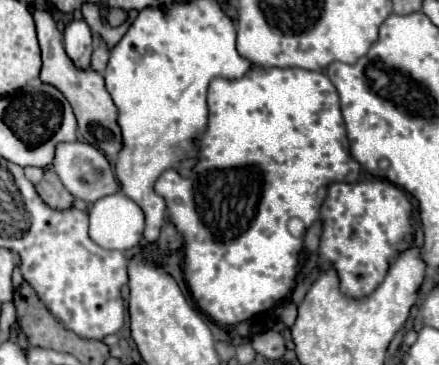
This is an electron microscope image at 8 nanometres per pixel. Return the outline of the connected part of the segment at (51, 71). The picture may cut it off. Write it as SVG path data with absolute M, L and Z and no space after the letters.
M35 8L33 10L33 20L37 28L37 40L41 46L41 58L43 58L43 68L41 68L41 82L55 86L71 104L75 116L77 116L77 134L81 140L97 146L101 152L107 154L109 160L113 160L121 148L121 136L119 136L119 126L115 124L115 104L105 90L103 76L95 72L93 68L81 70L79 66L73 64L73 60L67 56L63 48L63 36L53 20L53 16L47 10Z

